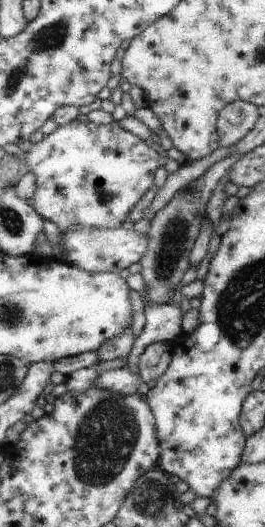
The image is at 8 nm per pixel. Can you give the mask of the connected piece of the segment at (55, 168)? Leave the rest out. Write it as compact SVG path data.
M88 120L84 123L72 121L63 127L58 126L51 135L44 136L42 141L24 153L25 165L36 177L37 191L32 199L32 207L64 233L78 227L120 228L128 218L134 219L134 207L154 187L154 173L160 167L160 158L150 145L126 131L118 121L108 125L95 125Z

